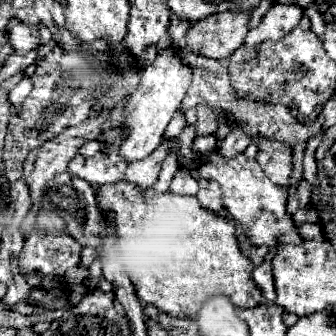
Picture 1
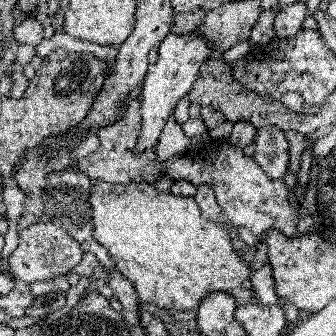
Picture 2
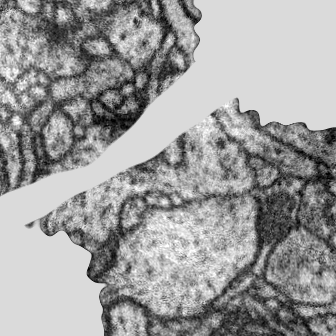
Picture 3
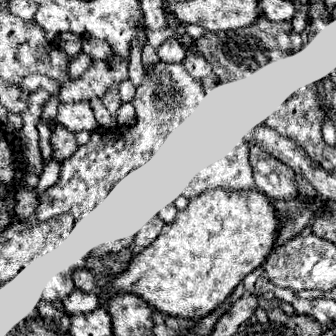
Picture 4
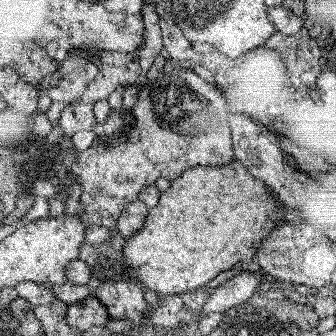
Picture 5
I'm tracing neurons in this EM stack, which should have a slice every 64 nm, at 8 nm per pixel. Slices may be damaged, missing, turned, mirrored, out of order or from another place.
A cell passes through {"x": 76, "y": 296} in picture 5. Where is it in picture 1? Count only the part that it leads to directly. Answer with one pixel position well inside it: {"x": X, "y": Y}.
{"x": 262, "y": 276}

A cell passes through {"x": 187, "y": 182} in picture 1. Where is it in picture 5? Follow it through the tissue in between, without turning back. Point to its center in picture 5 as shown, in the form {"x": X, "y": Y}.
{"x": 149, "y": 195}

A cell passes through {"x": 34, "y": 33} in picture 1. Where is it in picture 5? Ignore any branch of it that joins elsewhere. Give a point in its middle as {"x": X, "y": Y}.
{"x": 287, "y": 22}

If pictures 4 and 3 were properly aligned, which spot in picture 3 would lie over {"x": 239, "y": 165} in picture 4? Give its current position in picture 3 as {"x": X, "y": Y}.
{"x": 234, "y": 165}

